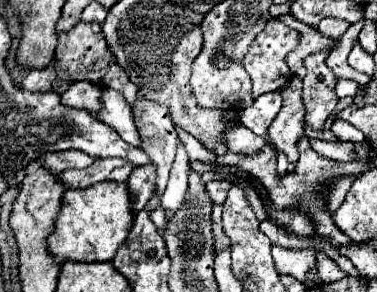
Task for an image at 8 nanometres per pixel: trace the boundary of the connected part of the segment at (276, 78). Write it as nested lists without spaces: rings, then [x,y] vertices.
[[[273,18],[267,22],[263,32],[257,34],[257,38],[253,40],[247,56],[243,58],[243,66],[253,80],[253,98],[259,98],[265,92],[275,92],[275,90],[279,90],[287,84],[287,80],[293,74],[291,74],[291,70],[285,62],[285,56],[291,50],[295,50],[295,46],[299,46],[299,40],[301,40],[301,34],[297,30],[293,30],[293,28],[281,24],[279,20],[273,20]]]

